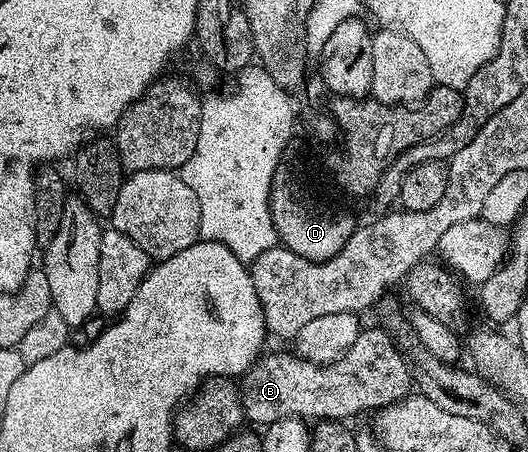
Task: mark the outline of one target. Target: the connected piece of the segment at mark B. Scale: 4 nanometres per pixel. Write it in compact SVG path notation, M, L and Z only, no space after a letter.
M380 327L362 328L355 343L329 365L316 365L293 351L268 353L258 357L239 381L246 418L258 427L275 423L281 417L345 421L356 413L372 414L386 409L411 389L410 362L397 348L393 336Z

